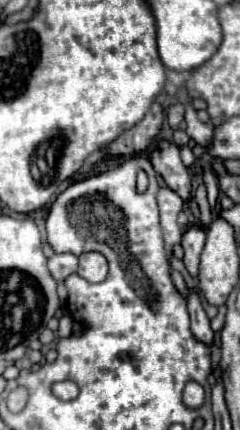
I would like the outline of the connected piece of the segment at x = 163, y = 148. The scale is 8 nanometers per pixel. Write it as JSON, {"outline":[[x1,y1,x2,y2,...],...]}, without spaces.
{"outline":[[164,140,158,142,150,156,150,162,170,190,174,190,184,202,192,200,192,178,180,160,180,148,176,144]]}

